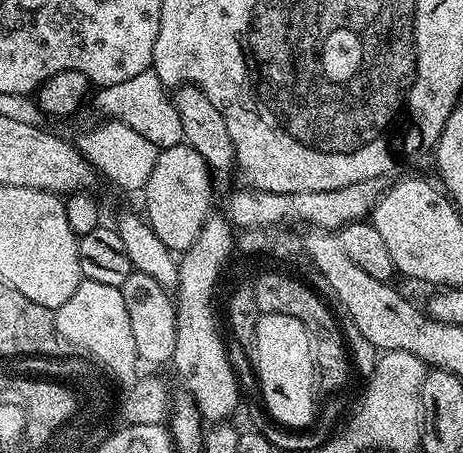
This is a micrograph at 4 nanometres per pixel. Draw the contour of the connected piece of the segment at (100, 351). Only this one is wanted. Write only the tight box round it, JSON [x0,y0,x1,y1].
[55,280,141,384]

